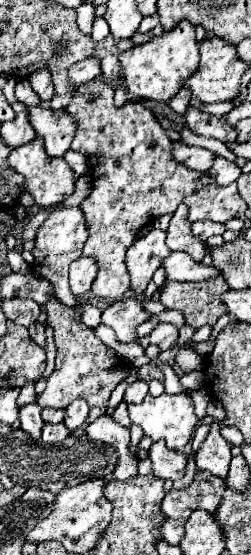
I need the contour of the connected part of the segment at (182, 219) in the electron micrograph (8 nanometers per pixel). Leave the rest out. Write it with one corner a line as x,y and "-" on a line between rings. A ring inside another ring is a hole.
180,204
166,230
166,244
170,250
182,250
182,252
190,254
196,262
200,262
206,254
206,244
192,236
186,214
188,214
188,208
184,204

